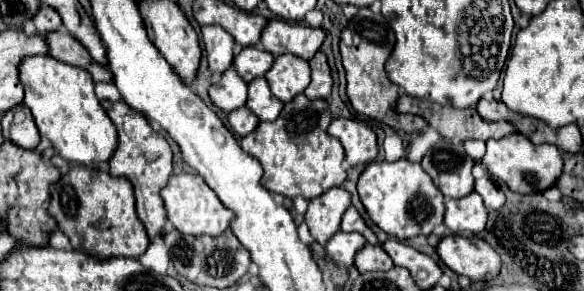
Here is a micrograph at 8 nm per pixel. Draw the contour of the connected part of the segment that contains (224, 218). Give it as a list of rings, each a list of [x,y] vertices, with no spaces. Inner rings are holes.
[[[180,173],[172,175],[166,187],[162,189],[162,199],[166,205],[168,221],[174,229],[178,229],[184,235],[222,235],[232,221],[232,211],[228,211],[220,199],[216,199],[216,193],[200,179],[200,175],[194,173]]]

